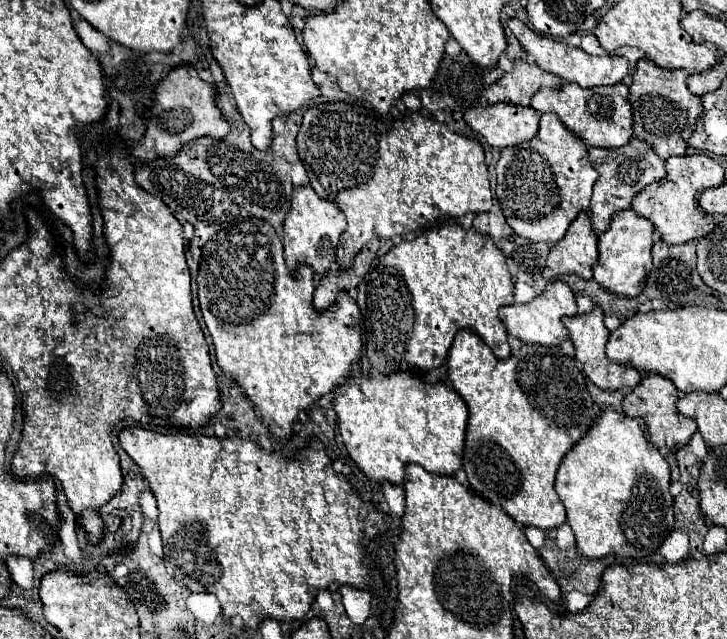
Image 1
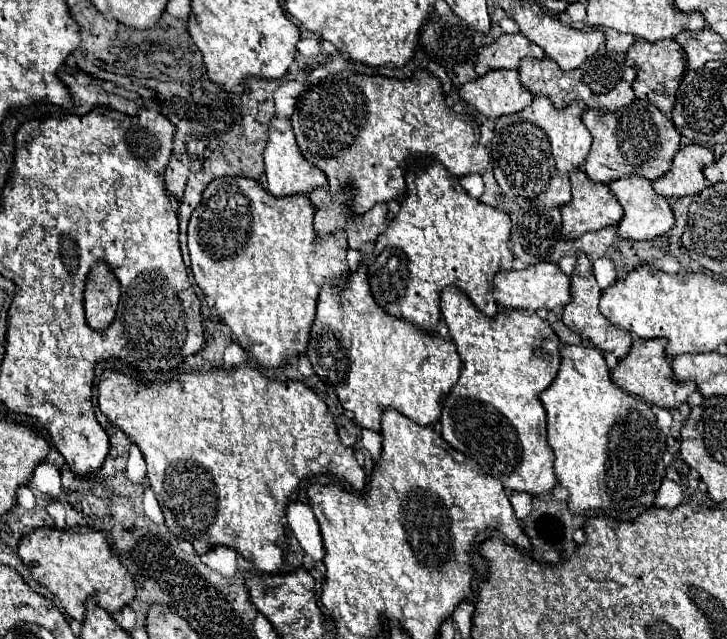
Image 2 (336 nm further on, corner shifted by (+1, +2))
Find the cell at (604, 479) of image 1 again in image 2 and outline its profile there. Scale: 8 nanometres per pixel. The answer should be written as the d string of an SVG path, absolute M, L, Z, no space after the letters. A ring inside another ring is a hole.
M560 347L560 367L554 383L540 393L540 401L548 419L548 443L554 449L554 471L558 481L568 489L570 511L580 513L588 509L618 511L622 519L632 519L638 513L650 509L656 499L666 465L662 455L666 451L666 435L662 433L656 417L646 401L618 389L610 379L610 367L598 347Z

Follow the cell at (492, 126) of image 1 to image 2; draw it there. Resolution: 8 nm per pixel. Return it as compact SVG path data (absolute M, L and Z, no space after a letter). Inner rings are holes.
M516 69L488 71L484 77L464 83L458 95L490 119L526 109L532 101L532 93L522 87Z

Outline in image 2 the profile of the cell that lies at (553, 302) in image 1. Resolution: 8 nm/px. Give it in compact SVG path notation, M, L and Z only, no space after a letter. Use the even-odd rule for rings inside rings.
M542 261L534 267L526 267L520 271L504 271L494 275L494 299L512 309L548 309L552 311L554 307L564 307L570 303L570 279L560 271L556 263Z

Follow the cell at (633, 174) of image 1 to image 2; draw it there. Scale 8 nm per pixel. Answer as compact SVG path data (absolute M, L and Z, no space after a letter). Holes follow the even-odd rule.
M634 99L630 105L614 113L586 107L582 121L594 139L592 149L584 161L584 171L594 177L596 183L610 183L616 177L628 175L658 179L670 169L674 153L680 149L680 133L674 123L644 99Z

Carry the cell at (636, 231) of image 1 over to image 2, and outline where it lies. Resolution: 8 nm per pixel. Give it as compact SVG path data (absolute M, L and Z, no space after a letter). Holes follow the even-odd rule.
M630 175L630 177L620 177L616 181L610 181L610 189L612 193L618 197L620 205L624 207L624 217L618 223L618 233L622 239L632 239L632 241L646 241L646 239L654 239L660 233L666 233L674 227L674 211L670 201L666 201L666 197L658 195L652 189L652 181L646 177L638 177L638 175Z

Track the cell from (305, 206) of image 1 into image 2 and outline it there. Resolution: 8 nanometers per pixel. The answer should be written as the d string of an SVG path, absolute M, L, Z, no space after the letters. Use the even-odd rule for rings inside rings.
M274 115L274 119L270 121L270 133L268 133L268 143L264 149L264 163L266 163L266 179L268 179L268 191L276 197L280 195L294 195L294 193L308 193L318 185L328 185L326 175L322 173L322 169L314 167L312 163L308 163L302 155L300 149L296 145L294 133L292 133L292 125L290 119L286 117L278 117Z

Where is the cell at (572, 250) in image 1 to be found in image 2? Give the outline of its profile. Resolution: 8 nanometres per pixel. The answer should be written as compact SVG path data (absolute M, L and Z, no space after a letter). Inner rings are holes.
M574 169L570 173L570 181L572 181L572 201L568 205L560 207L560 213L562 213L562 235L564 235L566 241L572 241L572 239L576 239L576 237L580 237L584 233L592 233L592 231L598 231L602 227L620 223L624 209L618 203L618 199L614 197L614 193L610 191L608 185L594 183L580 169Z

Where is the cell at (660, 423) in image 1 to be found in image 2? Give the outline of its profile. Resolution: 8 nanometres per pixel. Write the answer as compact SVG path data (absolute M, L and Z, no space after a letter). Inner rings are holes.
M636 339L628 351L628 355L624 359L618 361L618 367L610 371L612 373L612 381L632 393L632 395L640 395L640 399L644 399L646 403L654 403L660 407L678 407L680 403L684 403L688 399L688 395L696 389L694 381L676 381L670 361L666 357L666 339Z

